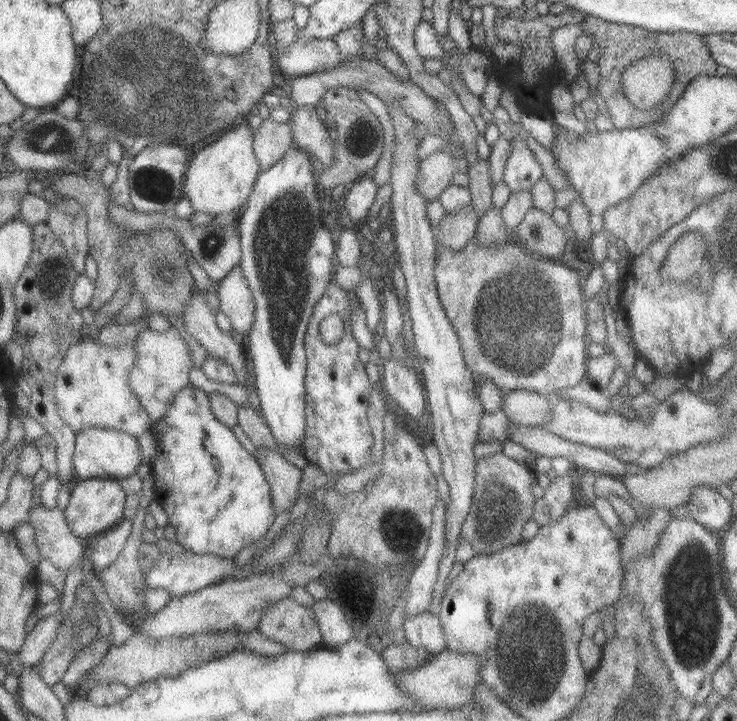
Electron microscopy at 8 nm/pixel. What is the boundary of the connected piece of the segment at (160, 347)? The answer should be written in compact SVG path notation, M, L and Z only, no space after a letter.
M143 328L135 339L135 360L131 364L128 375L128 384L131 393L139 401L143 411L149 415L149 430L156 430L160 419L173 398L183 389L190 385L189 371L193 366L187 341L181 336L177 328L157 332Z

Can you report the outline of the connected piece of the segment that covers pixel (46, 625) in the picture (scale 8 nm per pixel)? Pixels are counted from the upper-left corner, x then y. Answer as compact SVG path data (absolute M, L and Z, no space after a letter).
M56 611L46 618L39 619L34 624L33 629L25 636L21 648L14 653L17 655L19 663L33 666L39 662L41 656L43 656L43 653L47 650L49 644L51 644L51 640L55 638L59 620L61 620L63 616L65 616L65 613Z

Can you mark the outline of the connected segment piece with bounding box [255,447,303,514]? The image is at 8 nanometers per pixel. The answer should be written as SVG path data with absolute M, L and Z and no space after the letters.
M257 447L256 450L255 458L268 484L275 514L290 509L297 497L302 470L286 461L277 448Z

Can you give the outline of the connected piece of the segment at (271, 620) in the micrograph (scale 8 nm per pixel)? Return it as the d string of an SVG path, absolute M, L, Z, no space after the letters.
M289 597L271 604L255 629L261 636L284 645L284 650L313 650L321 637L310 607L299 606Z

